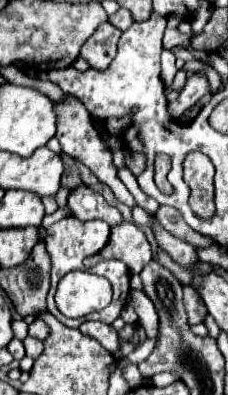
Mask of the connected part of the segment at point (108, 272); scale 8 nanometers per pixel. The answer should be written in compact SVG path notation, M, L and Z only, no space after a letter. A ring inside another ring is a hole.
M101 261L87 271L103 275L111 283L113 301L109 303L109 307L103 309L103 323L113 323L121 315L121 309L125 307L127 297L129 297L129 277L131 277L129 269L123 261ZM95 269L103 269L103 273L99 273Z

